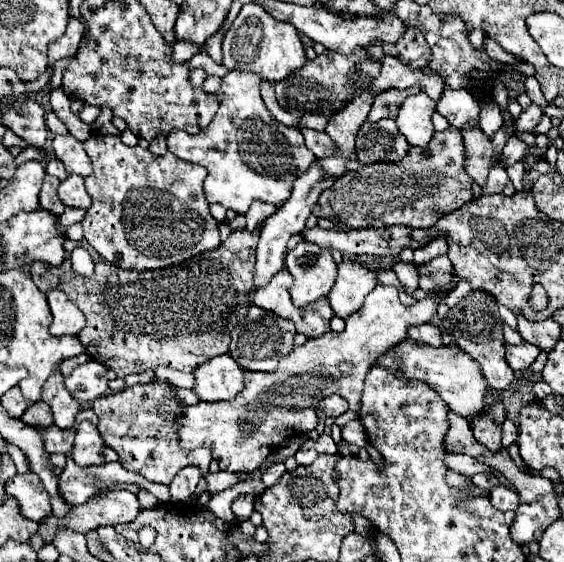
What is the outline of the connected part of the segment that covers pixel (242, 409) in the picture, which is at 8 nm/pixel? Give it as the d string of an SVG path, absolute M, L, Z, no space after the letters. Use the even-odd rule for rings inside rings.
M377 284L377 288L367 294L361 310L347 318L345 332L327 332L321 338L307 340L303 346L293 348L291 354L281 358L275 372L247 372L243 390L231 400L199 402L183 408L177 416L179 446L183 450L195 450L199 446L209 448L213 460L219 464L219 470L253 472L261 468L267 456L285 438L315 430L315 410L321 398L337 392L357 414L363 378L373 362L389 348L405 340L409 326L423 324L433 318L437 312L437 296L447 296L447 292L429 294L425 300L405 306L397 296L397 288ZM341 362L349 362L353 366L353 372L347 378L337 374L337 366Z

